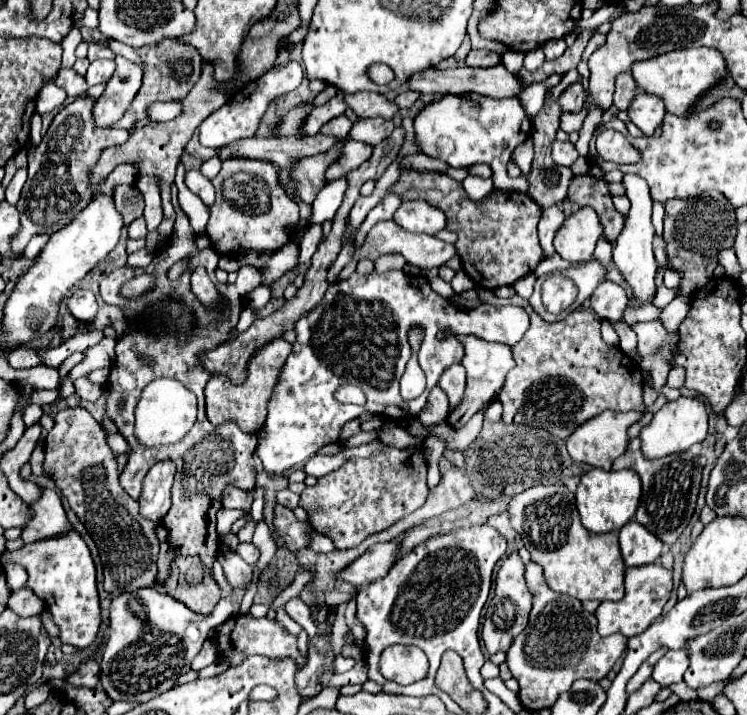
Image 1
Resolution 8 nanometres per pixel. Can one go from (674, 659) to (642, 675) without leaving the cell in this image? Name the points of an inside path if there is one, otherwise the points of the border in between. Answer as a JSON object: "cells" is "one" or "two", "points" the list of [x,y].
{"cells":"two","points":[[651,677],[655,664],[668,652],[668,649]]}

